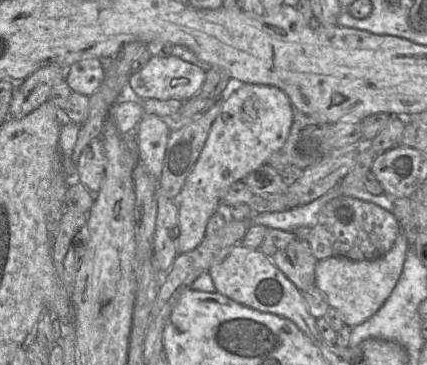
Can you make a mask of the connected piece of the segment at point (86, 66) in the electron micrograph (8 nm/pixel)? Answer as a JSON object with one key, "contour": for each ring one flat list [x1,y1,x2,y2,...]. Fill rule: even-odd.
{"contour":[[98,58,82,59,66,69,70,89,88,97,100,87,104,77,105,63]]}

